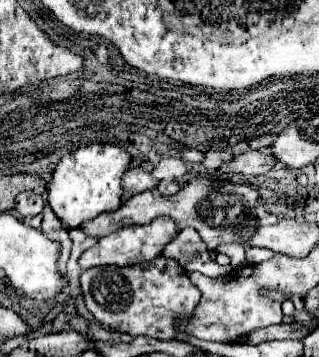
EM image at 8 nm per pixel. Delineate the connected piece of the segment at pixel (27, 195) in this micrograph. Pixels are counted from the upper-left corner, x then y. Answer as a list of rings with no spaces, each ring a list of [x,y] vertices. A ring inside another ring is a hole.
[[[23,191],[17,195],[17,213],[21,217],[33,217],[33,215],[39,215],[45,207],[45,201],[41,199],[41,195],[33,193],[33,191]]]

